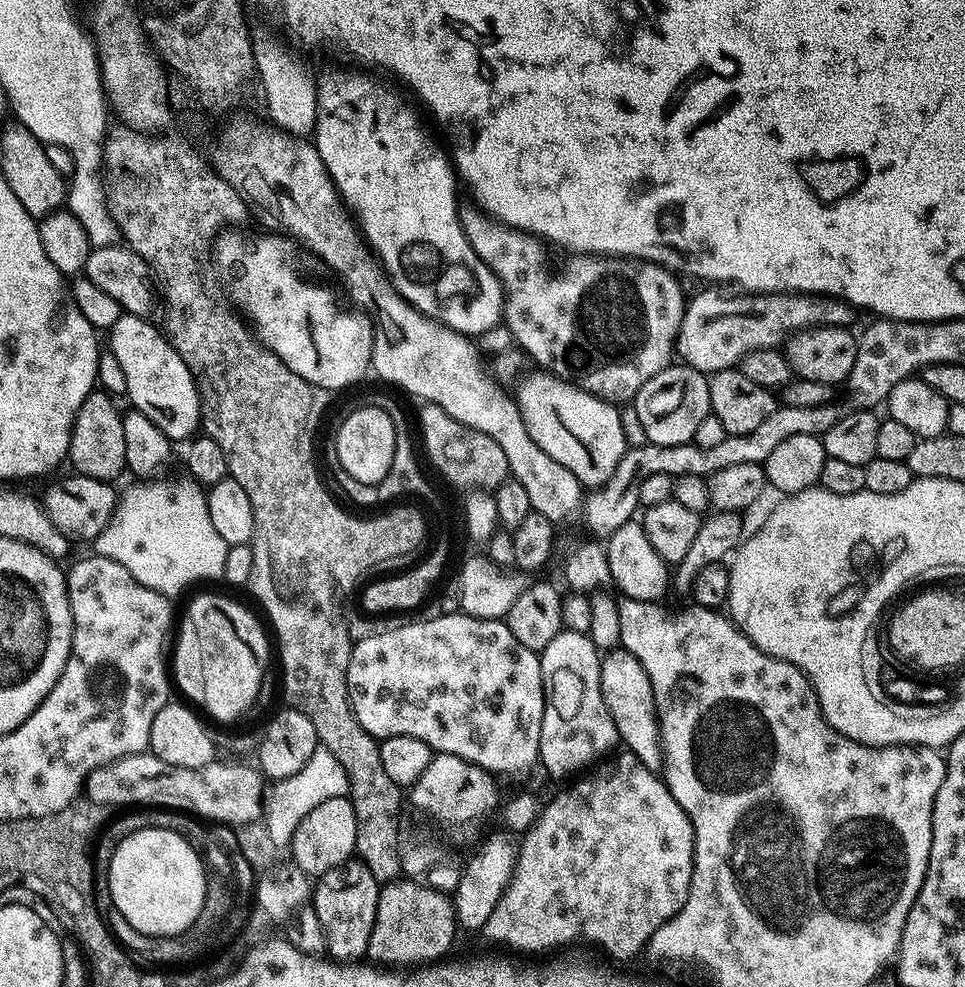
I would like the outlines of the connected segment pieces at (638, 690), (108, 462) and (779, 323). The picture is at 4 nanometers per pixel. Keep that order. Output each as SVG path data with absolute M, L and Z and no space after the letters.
M617 646L603 653L600 661L600 689L608 712L616 724L617 737L627 751L634 753L647 768L659 769L662 764L659 725L656 719L656 703L652 683L642 670L642 662L634 658L623 646Z
M94 390L82 402L76 420L72 424L72 437L68 447L67 459L77 473L86 478L94 478L105 482L116 482L126 472L126 434L124 418L120 410L107 394Z
M719 287L705 288L708 288L705 292L687 301L680 332L676 335L676 349L683 363L705 374L735 368L746 354L759 348L775 349L789 333L805 328L851 329L858 316L857 309L848 301L834 296L795 292L723 296L716 289Z

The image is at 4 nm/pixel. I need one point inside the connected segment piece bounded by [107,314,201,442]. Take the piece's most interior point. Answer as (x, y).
(160, 385)

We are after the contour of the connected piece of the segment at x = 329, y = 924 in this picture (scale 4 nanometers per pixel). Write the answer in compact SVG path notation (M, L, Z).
M360 858L348 860L334 870L326 870L315 881L310 892L310 903L324 931L327 951L337 961L352 962L367 953L380 889L381 885L370 872L370 866Z

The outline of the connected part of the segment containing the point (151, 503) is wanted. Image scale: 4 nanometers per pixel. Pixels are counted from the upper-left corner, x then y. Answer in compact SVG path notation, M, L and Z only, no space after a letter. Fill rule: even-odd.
M148 478L145 484L132 484L125 492L119 493L116 501L116 506L112 511L112 517L108 519L108 524L104 529L100 531L99 536L94 541L95 555L105 556L110 558L114 562L118 562L118 566L122 566L130 573L136 581L142 586L146 586L150 590L160 592L163 596L169 598L175 598L183 588L188 588L191 584L196 584L199 580L217 580L219 581L224 575L224 567L226 566L226 554L230 545L226 542L222 542L221 536L218 534L218 530L214 530L214 522L210 522L210 510L208 509L208 498L205 489L201 485L197 484L195 480L191 478L183 478L184 480L152 480L156 478Z

